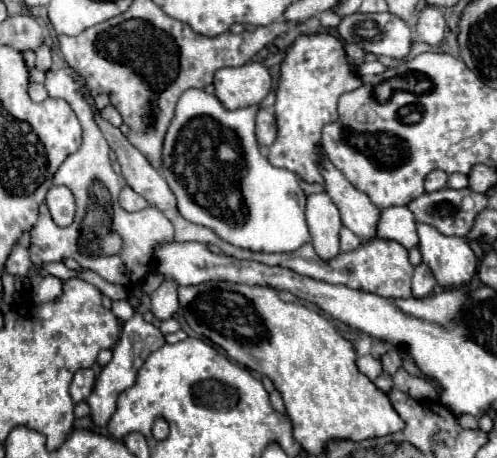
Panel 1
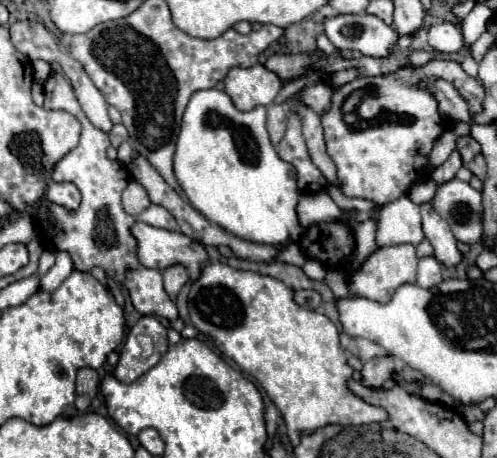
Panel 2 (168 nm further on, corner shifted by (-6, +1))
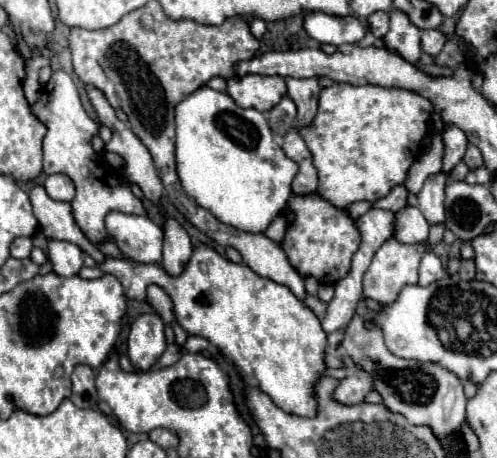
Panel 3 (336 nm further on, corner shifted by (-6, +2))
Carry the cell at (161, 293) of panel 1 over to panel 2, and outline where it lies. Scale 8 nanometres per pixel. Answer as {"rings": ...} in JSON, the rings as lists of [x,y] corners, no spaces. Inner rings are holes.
{"rings":[[[174,264],[174,266],[168,266],[162,274],[164,274],[164,290],[170,294],[172,300],[176,300],[176,294],[180,292],[180,288],[190,278],[188,268],[182,264]]]}

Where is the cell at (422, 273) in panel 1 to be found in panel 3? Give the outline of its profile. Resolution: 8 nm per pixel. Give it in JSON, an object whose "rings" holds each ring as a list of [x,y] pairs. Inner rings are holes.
{"rings":[[[426,251],[422,255],[422,261],[420,261],[420,271],[418,271],[418,285],[430,285],[434,281],[440,281],[446,277],[446,269],[442,267],[440,259],[432,253],[432,251]]]}

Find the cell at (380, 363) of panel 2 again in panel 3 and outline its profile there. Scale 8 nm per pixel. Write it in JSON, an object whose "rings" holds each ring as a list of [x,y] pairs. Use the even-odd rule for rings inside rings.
{"rings":[[[356,367],[346,379],[340,381],[332,397],[346,405],[356,405],[356,403],[362,403],[370,391],[372,391],[372,377],[368,377],[364,369]]]}

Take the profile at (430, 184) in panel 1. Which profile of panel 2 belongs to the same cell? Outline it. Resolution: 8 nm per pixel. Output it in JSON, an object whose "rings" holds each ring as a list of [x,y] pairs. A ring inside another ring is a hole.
{"rings":[[[454,150],[450,154],[450,158],[442,166],[438,166],[436,170],[432,170],[432,178],[438,184],[444,184],[444,182],[448,182],[448,180],[452,180],[456,176],[456,172],[460,170],[460,166],[462,166],[462,156],[460,156],[458,150]]]}

